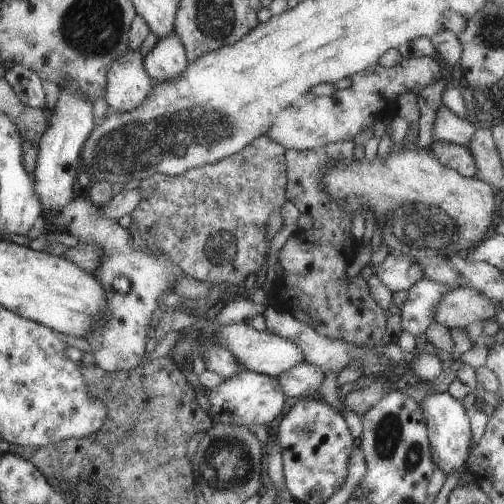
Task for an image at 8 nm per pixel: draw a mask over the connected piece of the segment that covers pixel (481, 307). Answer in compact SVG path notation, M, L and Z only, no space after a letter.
M458 287L445 294L438 303L436 322L448 329L466 328L476 321L494 318L502 309L503 302L494 300L470 287Z

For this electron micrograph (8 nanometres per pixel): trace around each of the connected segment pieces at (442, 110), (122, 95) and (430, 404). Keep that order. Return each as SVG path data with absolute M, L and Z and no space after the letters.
M441 100L434 127L436 141L467 145L476 131L477 129L468 119L457 117Z
M130 49L116 59L109 70L107 101L111 107L122 112L133 111L144 102L152 90L152 80L142 64L140 51Z
M450 393L428 395L421 403L429 429L429 445L437 467L447 476L462 469L468 458L470 440L472 440L470 412L464 409L462 401Z

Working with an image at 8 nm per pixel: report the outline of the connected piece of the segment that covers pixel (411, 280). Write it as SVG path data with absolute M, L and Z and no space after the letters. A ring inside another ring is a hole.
M397 253L389 254L378 266L377 277L393 293L408 290L424 278L425 269L414 259Z

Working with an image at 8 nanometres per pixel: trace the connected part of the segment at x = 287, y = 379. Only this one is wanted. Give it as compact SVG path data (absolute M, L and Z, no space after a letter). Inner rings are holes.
M306 360L298 363L292 368L282 371L276 378L280 381L282 392L285 392L286 396L292 396L292 398L306 398L314 399L319 398L320 393L318 388L320 388L324 380L325 370L318 368L316 365L311 365Z

